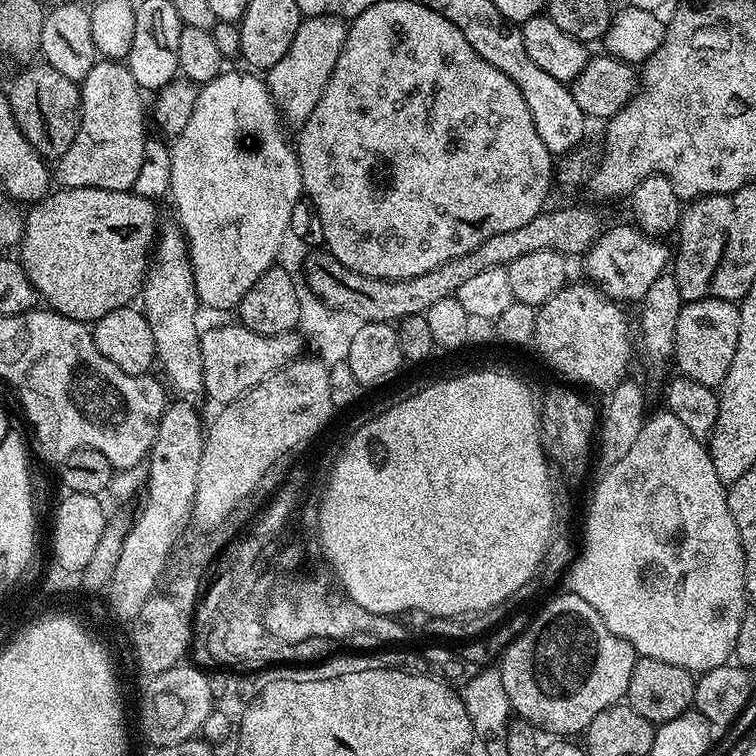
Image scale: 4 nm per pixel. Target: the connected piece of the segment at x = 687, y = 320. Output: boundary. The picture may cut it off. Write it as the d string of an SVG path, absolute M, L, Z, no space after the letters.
M706 297L698 301L685 303L678 314L678 326L674 337L674 361L679 375L690 378L694 382L702 382L702 386L713 390L719 389L726 378L726 370L730 370L730 362L734 358L734 350L738 346L738 330L740 329L740 310L731 300L716 300Z

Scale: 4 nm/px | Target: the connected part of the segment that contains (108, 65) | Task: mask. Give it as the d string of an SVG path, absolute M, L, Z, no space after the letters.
M107 58L97 59L96 65L90 70L90 74L86 74L84 80L79 81L80 89L80 125L78 126L78 134L74 134L74 142L70 142L70 150L66 150L66 154L62 154L60 159L54 164L54 180L57 185L66 188L101 188L102 190L118 190L126 192L137 187L136 179L140 176L140 171L144 168L144 116L146 120L146 104L144 108L144 100L142 90L138 86L138 82L134 82L134 74L130 74L127 63L119 60L109 60Z

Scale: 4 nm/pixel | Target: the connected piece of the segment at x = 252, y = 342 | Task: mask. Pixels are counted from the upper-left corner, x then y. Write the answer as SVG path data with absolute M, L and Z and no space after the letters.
M239 322L224 324L221 328L204 328L200 334L200 354L202 358L202 378L205 397L217 400L217 405L229 404L246 395L251 388L258 386L271 372L278 371L301 355L302 336L293 330L263 336L251 332Z

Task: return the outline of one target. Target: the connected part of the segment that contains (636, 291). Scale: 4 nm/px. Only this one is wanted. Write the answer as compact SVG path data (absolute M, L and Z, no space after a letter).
M618 224L601 232L582 260L585 270L588 271L587 279L604 295L617 302L643 300L654 278L665 275L670 264L670 248L668 252L667 246L660 241L663 239L629 224Z

